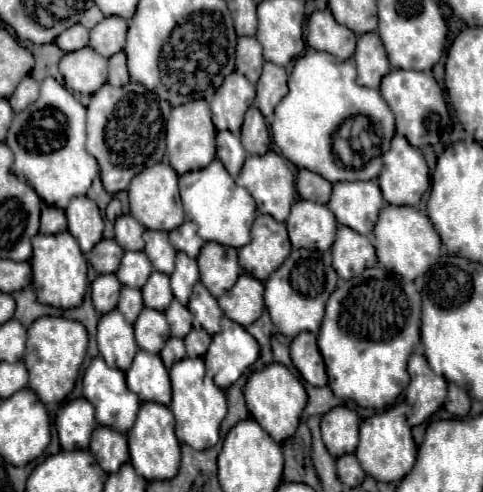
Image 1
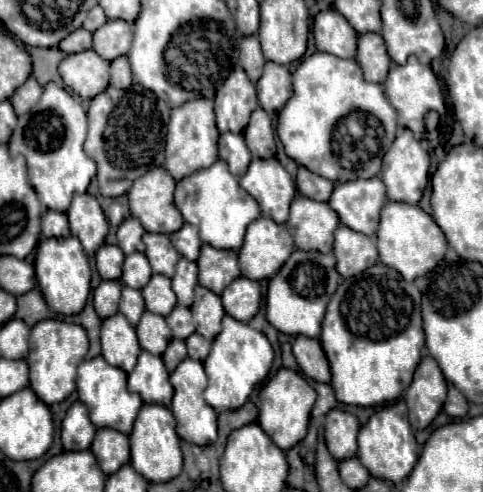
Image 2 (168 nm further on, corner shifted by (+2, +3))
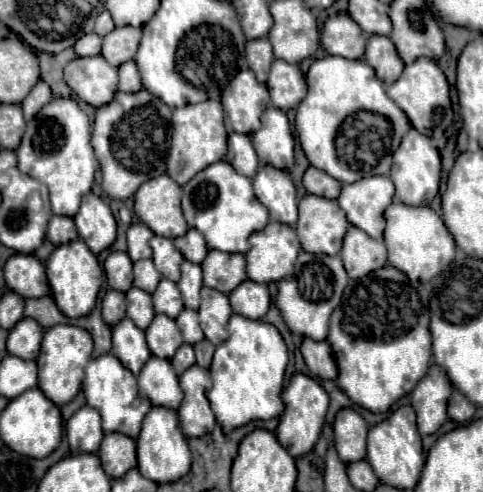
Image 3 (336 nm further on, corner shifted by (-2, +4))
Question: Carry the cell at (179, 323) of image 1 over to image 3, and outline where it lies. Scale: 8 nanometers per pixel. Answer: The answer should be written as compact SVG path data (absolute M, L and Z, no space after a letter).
M184 309L184 311L178 315L176 325L178 325L180 333L182 333L184 343L194 345L194 343L198 343L198 341L204 339L204 333L202 333L202 329L200 329L198 313L196 313L196 311L192 311L192 309Z

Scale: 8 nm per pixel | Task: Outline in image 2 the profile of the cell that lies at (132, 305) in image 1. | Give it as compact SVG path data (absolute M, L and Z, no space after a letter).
M128 286L122 288L120 312L126 314L126 318L130 318L130 324L132 326L138 324L142 312L144 312L144 298L142 298L140 290L134 290L134 288L128 288Z

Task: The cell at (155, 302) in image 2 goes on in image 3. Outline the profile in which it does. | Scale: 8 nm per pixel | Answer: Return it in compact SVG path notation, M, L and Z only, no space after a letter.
M168 279L160 281L158 289L152 293L152 299L154 299L154 311L164 313L170 319L176 319L178 313L184 309L184 301L178 291L178 285Z

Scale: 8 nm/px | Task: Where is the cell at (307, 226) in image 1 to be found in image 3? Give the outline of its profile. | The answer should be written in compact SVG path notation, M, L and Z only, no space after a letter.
M306 195L300 199L300 217L296 225L302 249L308 253L338 255L348 231L346 213L332 199Z

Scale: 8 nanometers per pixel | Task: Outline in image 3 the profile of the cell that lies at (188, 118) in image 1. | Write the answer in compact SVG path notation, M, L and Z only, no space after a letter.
M204 101L196 105L184 105L172 113L172 145L168 157L168 175L178 183L186 185L196 173L220 161L226 155L226 127L224 111L220 101Z

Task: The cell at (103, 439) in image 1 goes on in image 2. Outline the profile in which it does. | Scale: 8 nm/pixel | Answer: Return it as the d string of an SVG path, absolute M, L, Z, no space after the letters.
M96 430L90 450L98 458L104 474L114 474L120 466L130 462L128 436L118 430Z

